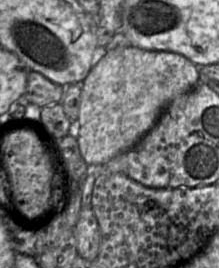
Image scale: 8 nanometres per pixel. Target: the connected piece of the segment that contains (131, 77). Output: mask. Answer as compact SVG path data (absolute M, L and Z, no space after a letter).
M135 46L107 51L81 85L77 142L85 162L100 167L133 148L171 101L199 83L199 67L180 54Z

